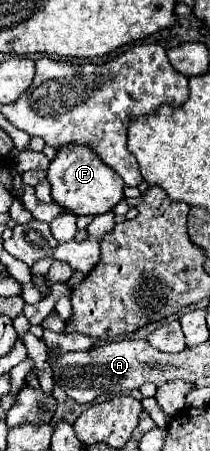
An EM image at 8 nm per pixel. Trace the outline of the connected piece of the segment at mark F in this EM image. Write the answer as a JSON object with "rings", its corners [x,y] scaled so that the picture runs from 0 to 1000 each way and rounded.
{"rings":[[[319,322],[310,330],[271,330],[271,344],[224,375],[224,401],[243,406],[262,450],[357,477],[481,477],[529,468],[586,441],[595,415],[576,392],[557,392],[557,384],[424,330],[424,322]]]}

